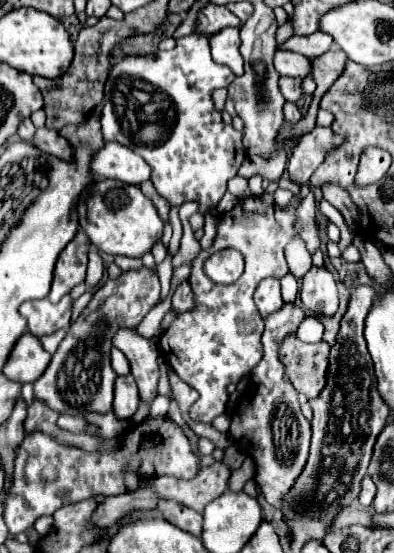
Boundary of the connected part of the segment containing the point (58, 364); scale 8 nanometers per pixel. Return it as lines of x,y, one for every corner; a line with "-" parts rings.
146,266
138,270
126,270
120,274
120,278
100,284
90,304
70,324
66,338
60,342
44,374
34,382
34,398
46,402
46,406
56,410
58,414
84,416
88,412
110,412
116,380
116,372
110,366
112,338
116,336
116,330
120,330
120,326
136,328
158,298
158,274

